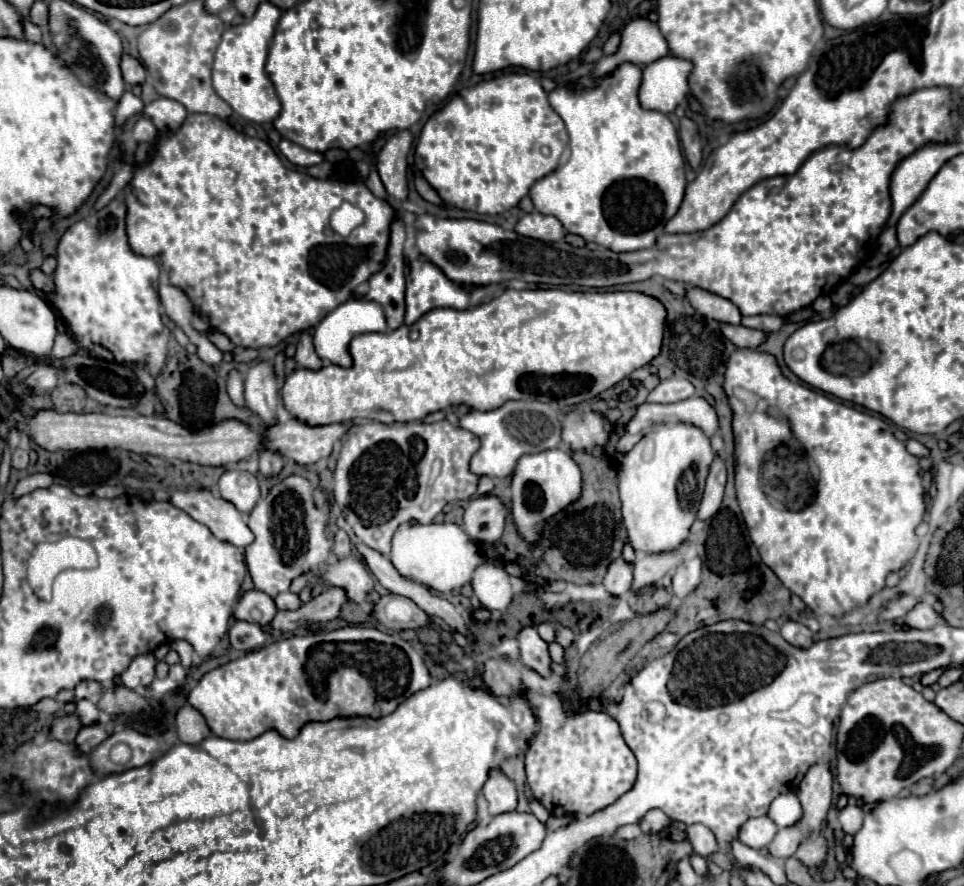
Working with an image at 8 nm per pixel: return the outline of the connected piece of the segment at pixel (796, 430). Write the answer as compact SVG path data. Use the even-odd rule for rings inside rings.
M737 348L733 352L733 356L729 356L727 360L727 368L725 368L725 382L723 382L723 390L727 394L727 400L729 400L729 406L731 406L731 412L733 412L733 438L735 438L735 488L737 500L739 500L739 506L741 506L741 512L743 512L743 520L749 528L749 536L753 540L753 544L757 546L759 554L761 554L761 560L779 576L779 580L793 592L797 594L807 606L809 610L815 614L815 616L831 616L831 618L839 618L839 616L845 616L849 612L853 612L855 608L859 606L865 606L877 592L881 592L885 588L885 578L889 572L899 572L901 568L907 566L907 562L915 556L917 548L919 548L919 536L917 536L917 526L921 524L921 516L925 514L925 488L923 488L923 478L919 474L919 460L909 454L905 450L905 444L901 440L897 440L889 428L887 422L871 416L871 414L865 414L861 410L855 410L851 406L845 406L841 402L835 402L833 398L825 396L823 392L819 390L813 390L809 386L803 386L803 384L795 384L791 382L783 372L781 372L781 366L777 364L777 358L769 352L761 352L761 350L753 350L753 348ZM767 406L777 406L781 410L781 416L785 416L789 422L781 422L779 418L767 414ZM791 436L797 436L801 440L801 444L805 446L807 454L817 462L819 470L821 470L821 476L819 476L819 482L817 482L817 500L813 506L807 506L799 512L789 512L789 510L775 510L767 496L763 494L761 486L759 486L759 474L761 474L761 462L763 462L763 456L777 448L781 442L787 442Z

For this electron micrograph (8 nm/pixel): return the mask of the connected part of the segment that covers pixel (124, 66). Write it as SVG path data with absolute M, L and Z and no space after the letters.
M129 54L121 56L121 72L123 72L123 80L127 84L143 84L145 82L143 64L137 58L129 56Z

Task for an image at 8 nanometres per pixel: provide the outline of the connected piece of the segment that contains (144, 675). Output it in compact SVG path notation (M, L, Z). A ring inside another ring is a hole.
M153 654L137 656L129 664L129 668L121 674L121 682L131 690L135 690L139 686L149 686L155 678L155 664L157 664L157 660Z

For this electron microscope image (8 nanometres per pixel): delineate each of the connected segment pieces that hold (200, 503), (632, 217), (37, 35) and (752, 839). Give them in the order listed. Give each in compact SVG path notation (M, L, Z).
M205 488L177 490L169 502L211 528L219 540L225 540L237 548L245 548L253 542L253 534L241 518L241 512L237 512L229 500L221 500L221 496L217 498Z
M621 64L609 76L589 90L555 88L549 92L551 108L561 116L569 132L569 160L543 176L531 186L531 200L537 212L551 214L561 220L563 228L581 236L585 242L601 244L613 252L633 252L653 248L665 224L677 214L685 194L685 160L679 136L671 120L657 110L643 110L637 100L641 84L641 68L637 64Z
M23 18L23 28L25 28L25 38L31 42L41 42L41 28L35 26L29 18Z
M749 818L741 828L739 828L739 840L755 850L767 848L769 842L773 840L773 836L777 834L777 826L767 818Z

